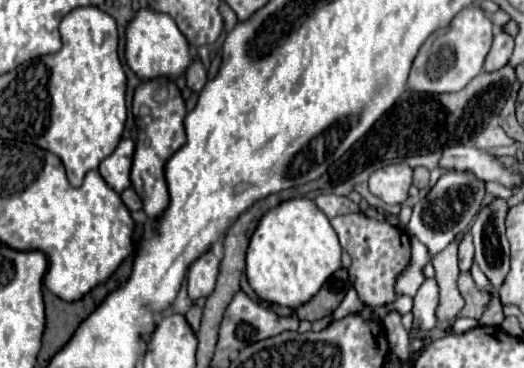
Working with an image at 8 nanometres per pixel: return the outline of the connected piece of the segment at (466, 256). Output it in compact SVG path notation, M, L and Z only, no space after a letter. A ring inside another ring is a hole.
M470 232L462 236L462 242L458 246L458 256L460 256L460 272L468 272L472 266L472 258L474 258L474 246L472 246Z

